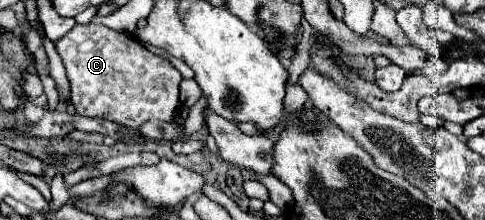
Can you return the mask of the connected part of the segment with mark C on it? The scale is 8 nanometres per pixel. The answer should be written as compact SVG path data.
M75 24L63 38L55 42L57 54L61 56L67 78L71 82L71 96L73 106L83 116L99 116L117 124L127 124L129 128L139 128L139 124L145 124L149 120L163 120L171 122L181 106L179 100L179 82L181 72L165 58L151 54L141 42L127 32L115 32L107 26L97 24Z

